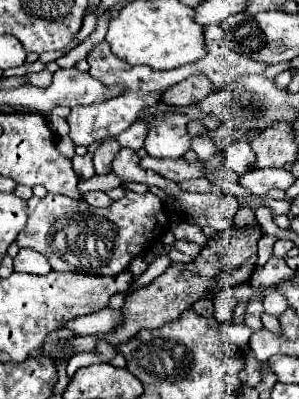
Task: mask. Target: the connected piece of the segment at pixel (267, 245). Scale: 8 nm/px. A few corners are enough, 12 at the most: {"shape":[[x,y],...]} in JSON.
{"shape":[[261,237],[257,267],[269,261],[275,237]]}

